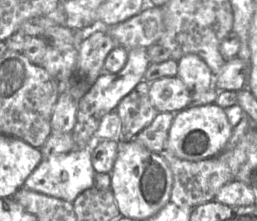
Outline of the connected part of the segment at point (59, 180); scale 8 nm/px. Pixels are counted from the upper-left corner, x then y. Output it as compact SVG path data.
M91 147L43 158L22 188L73 203L79 194L94 186L95 170Z

